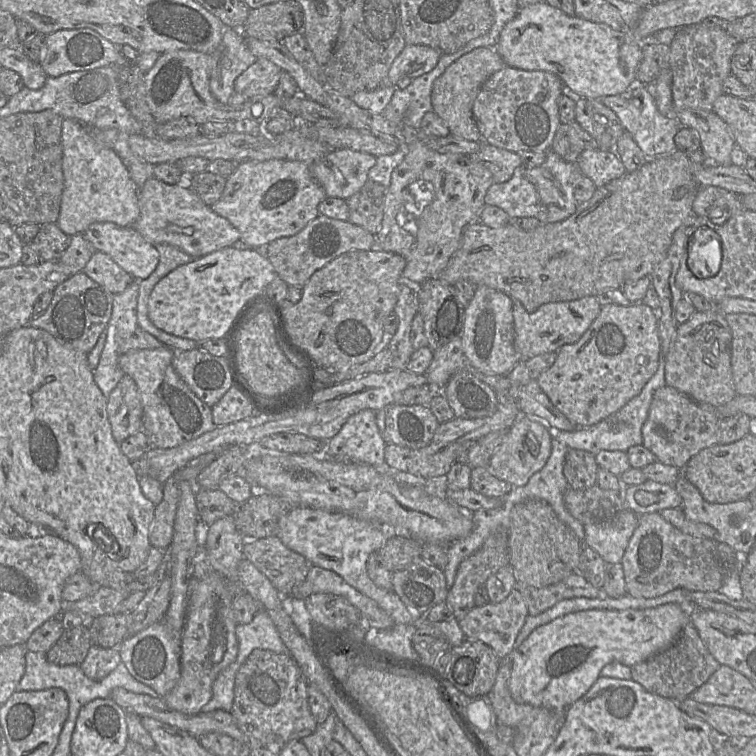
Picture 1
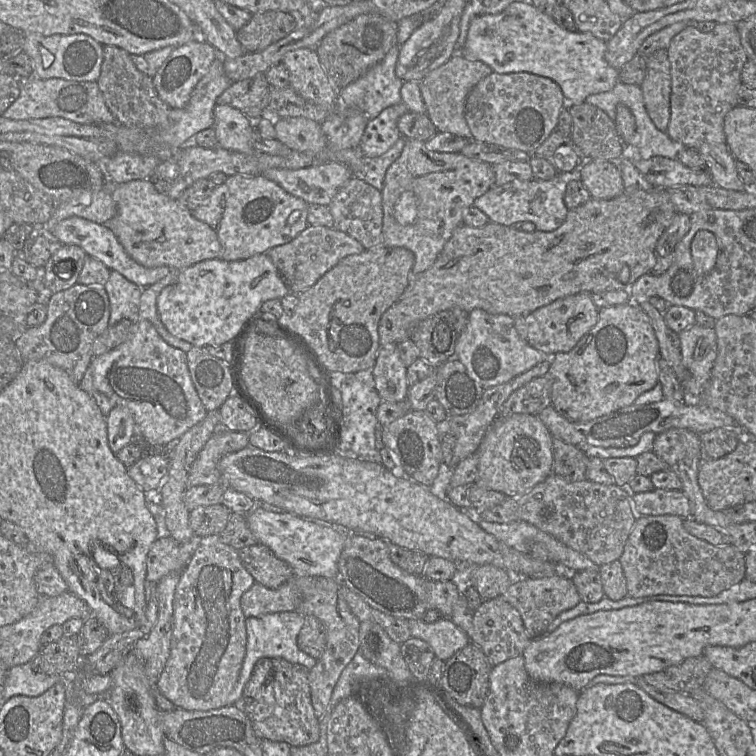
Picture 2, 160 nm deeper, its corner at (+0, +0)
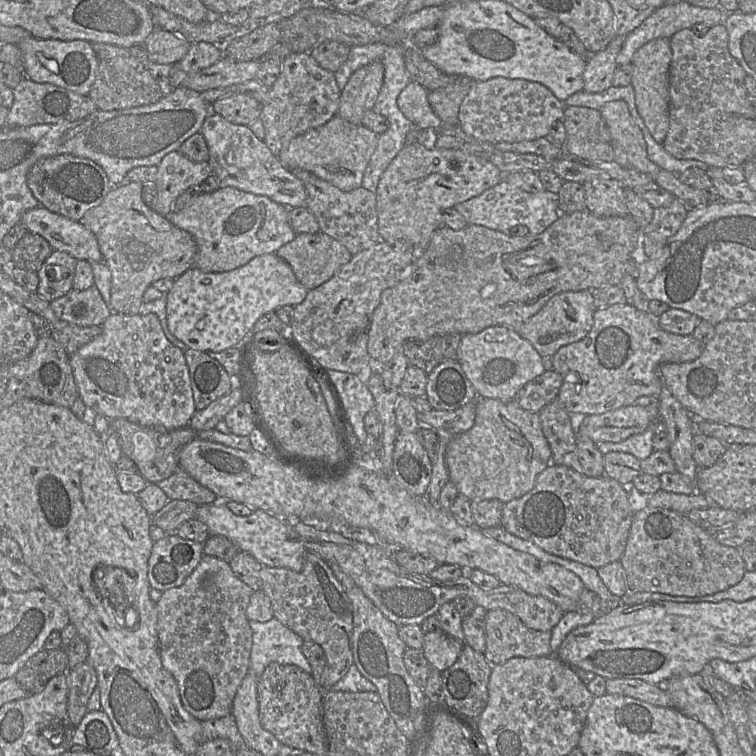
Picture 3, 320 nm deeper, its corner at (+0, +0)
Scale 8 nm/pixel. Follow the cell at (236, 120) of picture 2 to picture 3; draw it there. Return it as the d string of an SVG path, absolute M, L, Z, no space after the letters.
M211 112L199 131L208 146L208 163L220 187L234 187L244 192L262 195L286 207L306 206L307 192L301 179L285 168L277 156L260 140L248 125L233 124Z

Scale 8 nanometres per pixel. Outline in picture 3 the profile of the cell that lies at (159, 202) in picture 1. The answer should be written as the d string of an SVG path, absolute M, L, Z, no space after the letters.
M127 182L114 186L107 193L102 202L88 210L79 220L96 237L103 256L112 275L110 309L111 313L137 315L143 303L145 290L152 282L161 278L176 279L193 267L197 246L194 238L186 231L173 225L165 216L156 213L142 200L141 182Z

